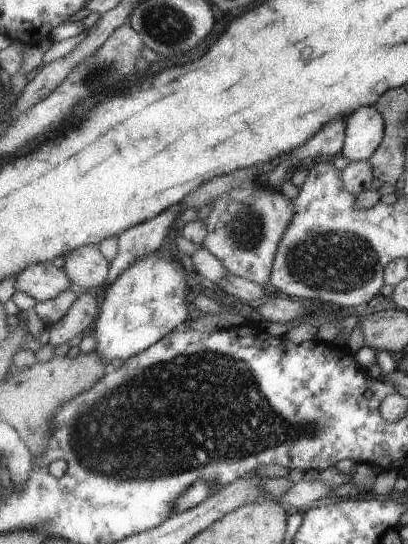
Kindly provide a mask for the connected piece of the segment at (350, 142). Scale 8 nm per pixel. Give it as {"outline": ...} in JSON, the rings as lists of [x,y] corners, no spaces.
{"outline":[[[375,106],[360,107],[347,119],[346,146],[343,155],[351,161],[370,160],[386,138],[386,117]]]}

